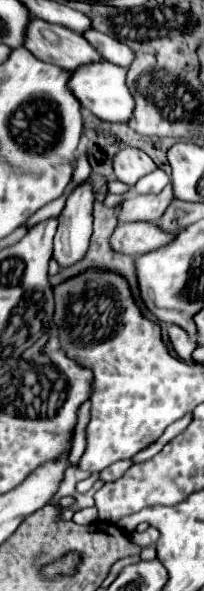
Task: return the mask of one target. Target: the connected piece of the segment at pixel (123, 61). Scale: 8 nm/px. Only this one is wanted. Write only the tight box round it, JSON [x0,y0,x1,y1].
[82,29,134,67]

